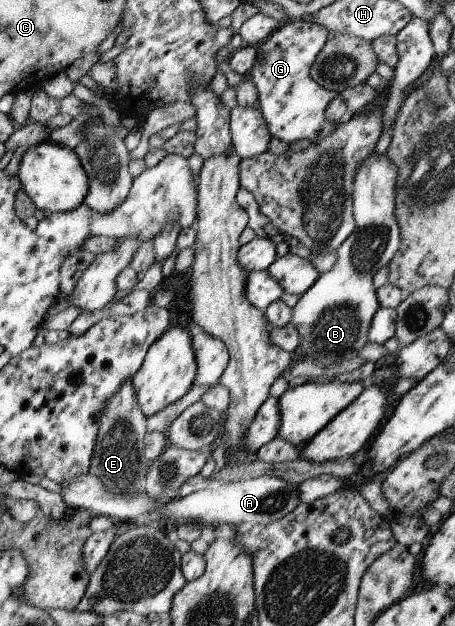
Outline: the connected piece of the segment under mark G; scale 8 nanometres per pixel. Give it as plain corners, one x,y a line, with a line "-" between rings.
294,19
280,25
268,39
255,46
257,62
250,68
246,78
255,85
257,108
271,137
289,144
295,140
316,141
331,134
335,124
325,120
323,112
327,103
335,96
340,96
345,102
346,116
362,113
365,107
378,103
379,90
366,83
336,93
325,90
311,80
308,75
311,63
326,40
325,28
317,23

